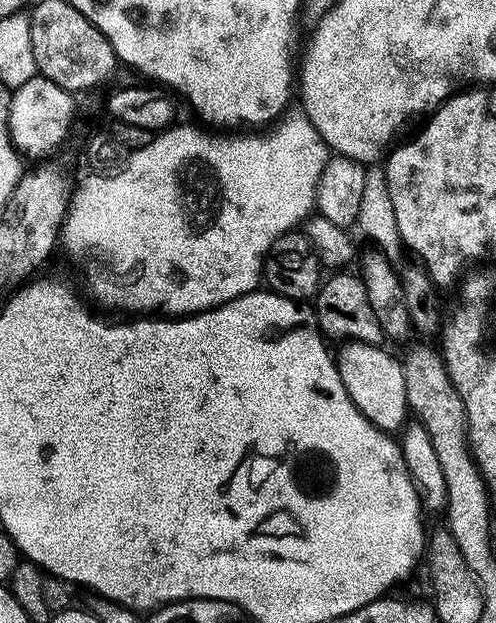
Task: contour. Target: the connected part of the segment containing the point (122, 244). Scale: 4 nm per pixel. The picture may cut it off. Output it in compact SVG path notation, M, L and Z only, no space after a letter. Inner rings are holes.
M297 111L297 113L289 112L287 115L280 118L275 122L274 127L269 128L267 131L259 137L259 132L252 131L249 137L228 137L226 139L222 137L215 137L212 133L207 133L204 129L195 129L192 125L183 125L183 123L177 124L175 127L167 130L163 135L157 136L153 145L148 145L145 149L140 149L137 153L131 154L128 168L124 170L124 174L121 177L97 177L95 175L89 176L89 181L84 181L73 192L72 206L68 209L68 217L64 220L64 228L62 230L62 249L65 249L74 260L80 265L85 265L88 268L88 285L92 288L92 293L101 301L104 305L109 305L112 309L125 309L125 314L128 315L167 315L172 319L183 319L186 317L195 317L198 313L209 313L212 309L217 309L223 305L229 305L231 301L237 301L239 297L245 297L248 293L255 293L261 288L262 282L266 277L266 262L269 260L270 254L275 250L277 241L281 240L285 235L293 232L297 228L296 224L307 222L308 218L313 216L314 210L317 208L316 196L317 189L319 187L319 181L322 179L323 169L327 167L328 160L330 158L330 150L328 144L322 139L322 135L314 127L314 123L303 112ZM175 217L184 217L184 225L168 225L168 221L172 221Z

